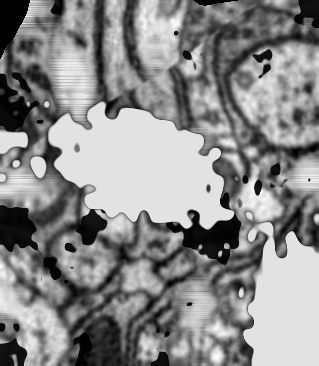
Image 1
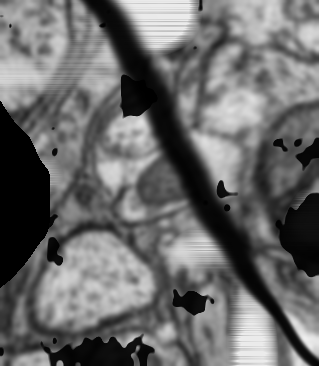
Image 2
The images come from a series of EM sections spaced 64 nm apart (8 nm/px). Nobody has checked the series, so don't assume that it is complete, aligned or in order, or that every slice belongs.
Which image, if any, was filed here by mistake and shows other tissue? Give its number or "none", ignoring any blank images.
none

